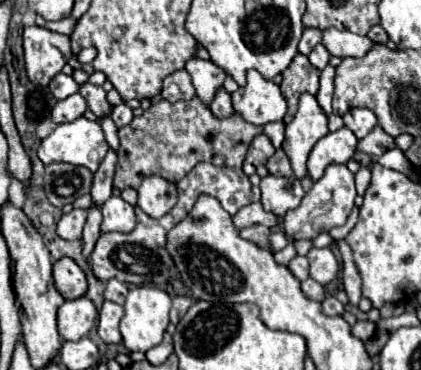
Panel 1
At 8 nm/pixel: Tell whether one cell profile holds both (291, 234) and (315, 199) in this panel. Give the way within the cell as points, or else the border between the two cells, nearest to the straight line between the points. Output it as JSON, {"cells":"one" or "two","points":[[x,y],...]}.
{"cells":"one","points":[[301,215]]}

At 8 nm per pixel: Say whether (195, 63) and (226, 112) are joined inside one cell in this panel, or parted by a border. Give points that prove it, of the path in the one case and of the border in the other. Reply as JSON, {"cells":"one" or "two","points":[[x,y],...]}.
{"cells":"two","points":[[210,107],[210,104],[214,101],[214,98],[218,93],[218,90],[222,87]]}

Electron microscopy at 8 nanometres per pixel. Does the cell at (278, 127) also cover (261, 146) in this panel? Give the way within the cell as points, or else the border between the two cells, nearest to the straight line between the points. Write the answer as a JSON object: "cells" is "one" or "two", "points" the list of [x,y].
{"cells":"two","points":[[263,133],[266,134],[268,138],[270,138],[275,149]]}

